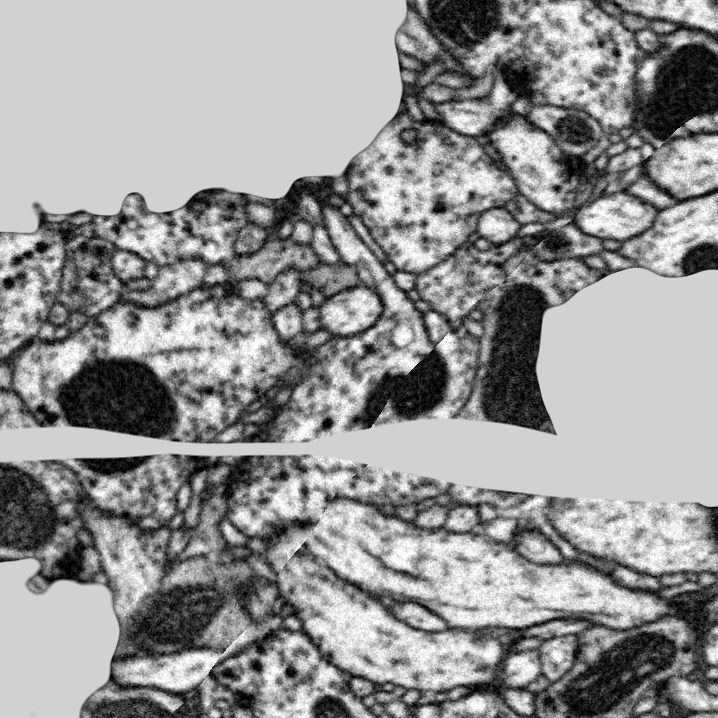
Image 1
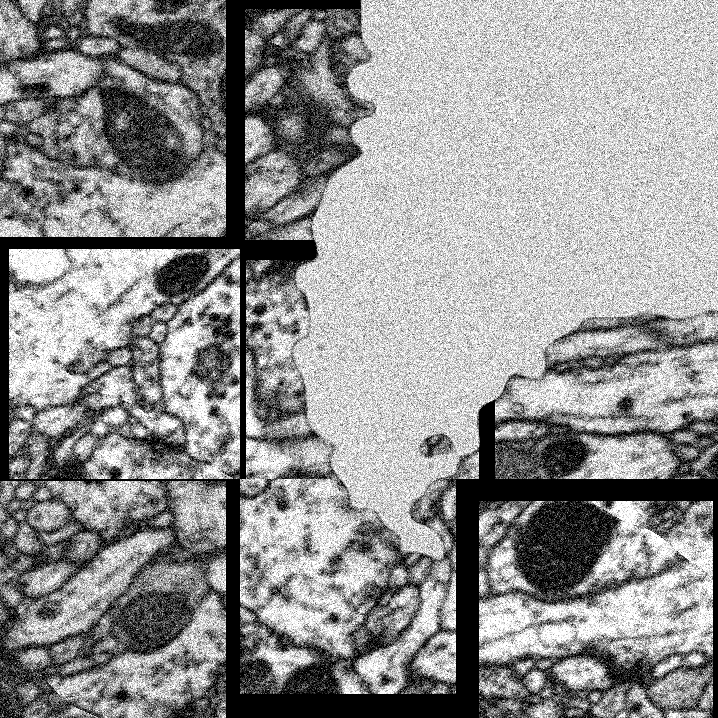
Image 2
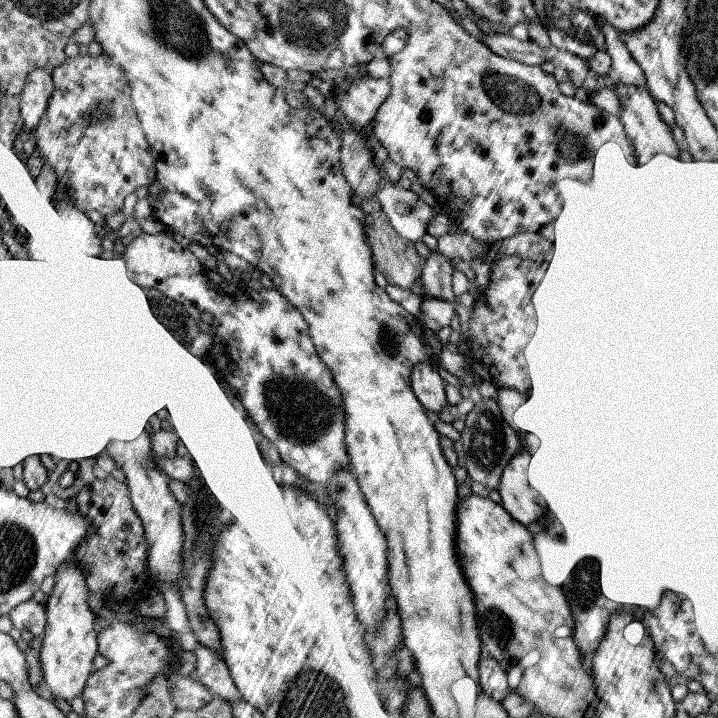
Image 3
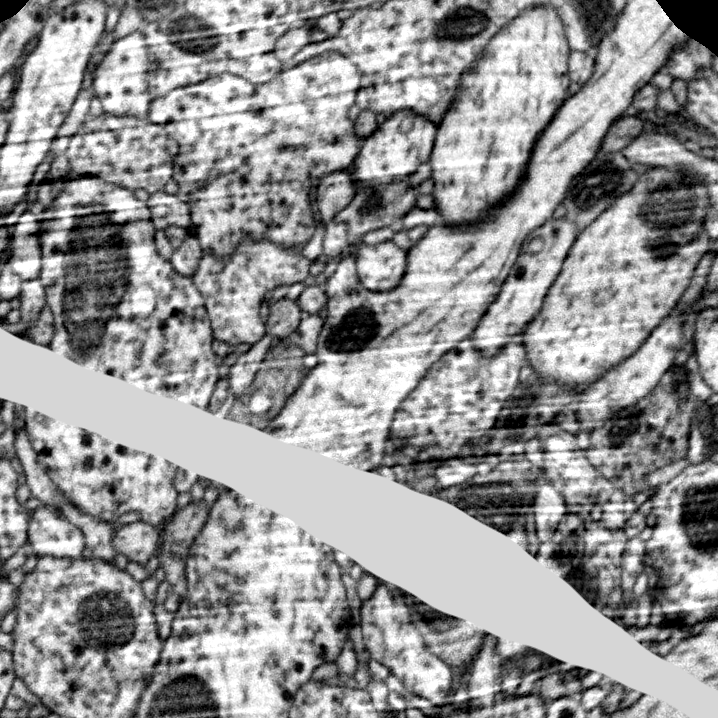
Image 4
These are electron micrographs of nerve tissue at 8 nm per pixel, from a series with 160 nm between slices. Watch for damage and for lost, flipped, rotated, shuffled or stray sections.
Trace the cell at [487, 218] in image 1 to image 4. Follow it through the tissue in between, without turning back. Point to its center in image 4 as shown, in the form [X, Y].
[335, 191]

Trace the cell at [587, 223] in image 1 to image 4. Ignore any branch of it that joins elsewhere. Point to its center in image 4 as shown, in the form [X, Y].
[395, 149]

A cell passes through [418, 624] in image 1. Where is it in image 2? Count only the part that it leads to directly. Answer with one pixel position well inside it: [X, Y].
[34, 584]

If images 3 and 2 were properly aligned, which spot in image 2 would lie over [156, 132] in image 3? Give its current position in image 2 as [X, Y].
[102, 172]

